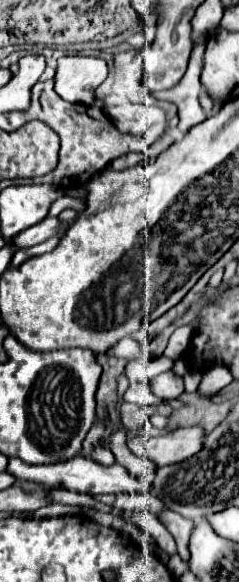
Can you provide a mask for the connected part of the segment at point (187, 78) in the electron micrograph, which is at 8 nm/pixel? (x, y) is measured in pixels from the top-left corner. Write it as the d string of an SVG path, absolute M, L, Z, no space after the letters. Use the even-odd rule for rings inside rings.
M197 46L193 50L191 60L189 60L189 68L175 88L155 94L155 98L159 98L159 100L169 100L169 102L177 104L177 108L179 108L179 130L183 134L191 126L195 126L197 122L203 122L207 118L207 112L199 104L199 90L201 90L199 74L201 74L201 68L203 68L203 52L205 52L205 46Z

